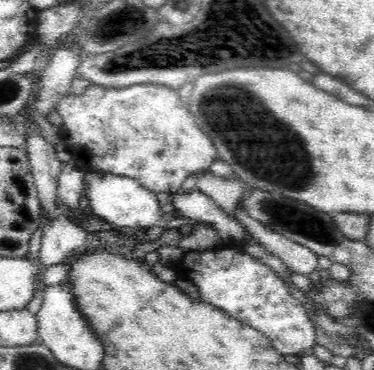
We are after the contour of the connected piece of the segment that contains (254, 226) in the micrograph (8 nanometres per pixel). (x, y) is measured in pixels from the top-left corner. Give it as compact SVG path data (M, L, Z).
M238 203L234 216L241 222L241 225L247 228L253 242L263 245L272 255L280 257L290 270L309 276L313 270L319 268L318 255L312 249L287 238L285 234L264 226L247 214Z

